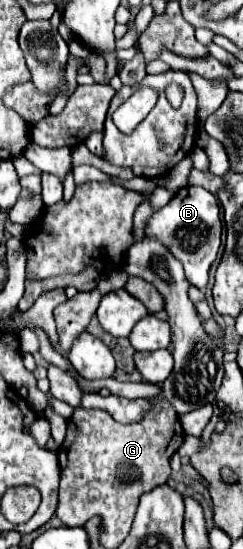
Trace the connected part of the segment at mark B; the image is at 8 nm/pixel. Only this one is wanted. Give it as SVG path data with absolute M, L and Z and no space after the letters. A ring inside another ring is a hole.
M195 185L179 189L163 209L155 211L149 217L145 225L145 235L159 239L173 253L173 257L181 261L185 277L191 285L195 285L197 289L205 289L209 267L215 261L221 245L221 219L219 219L217 197L207 189Z

